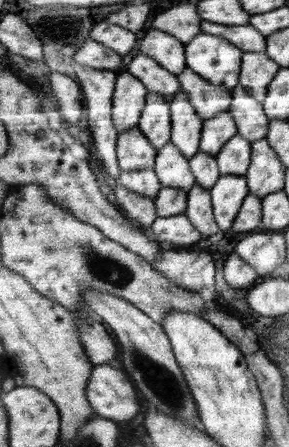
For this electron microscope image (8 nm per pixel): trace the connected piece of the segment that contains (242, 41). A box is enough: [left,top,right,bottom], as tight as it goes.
[200,22,266,53]

